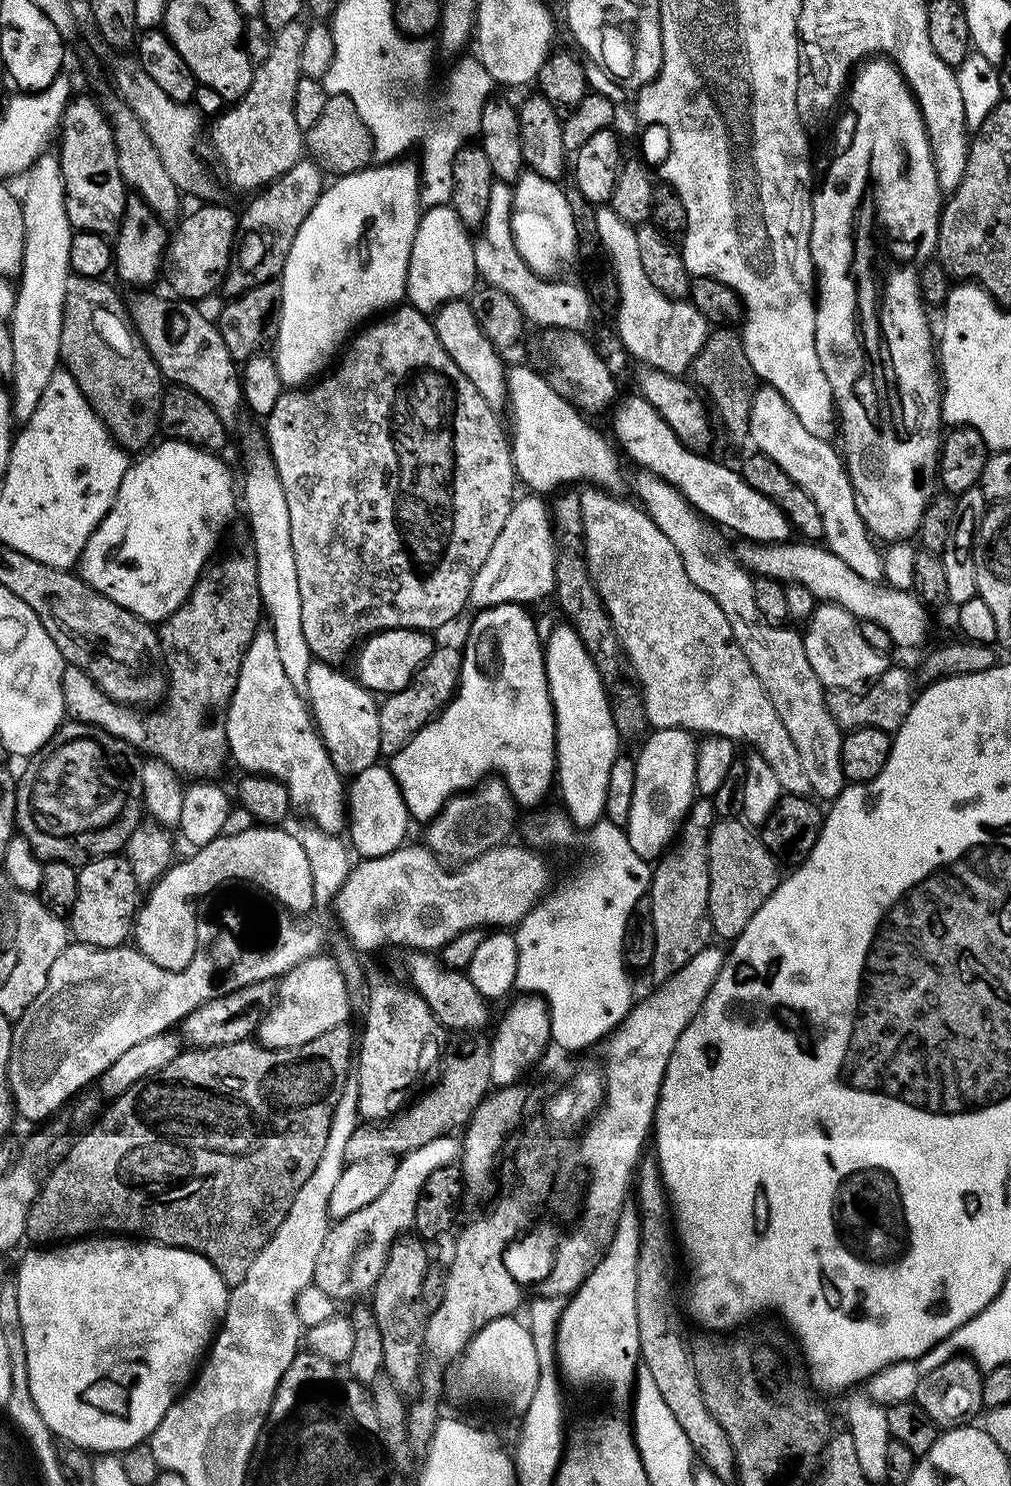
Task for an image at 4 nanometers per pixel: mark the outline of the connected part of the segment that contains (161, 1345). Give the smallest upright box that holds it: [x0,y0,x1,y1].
[14,1234,229,1454]

